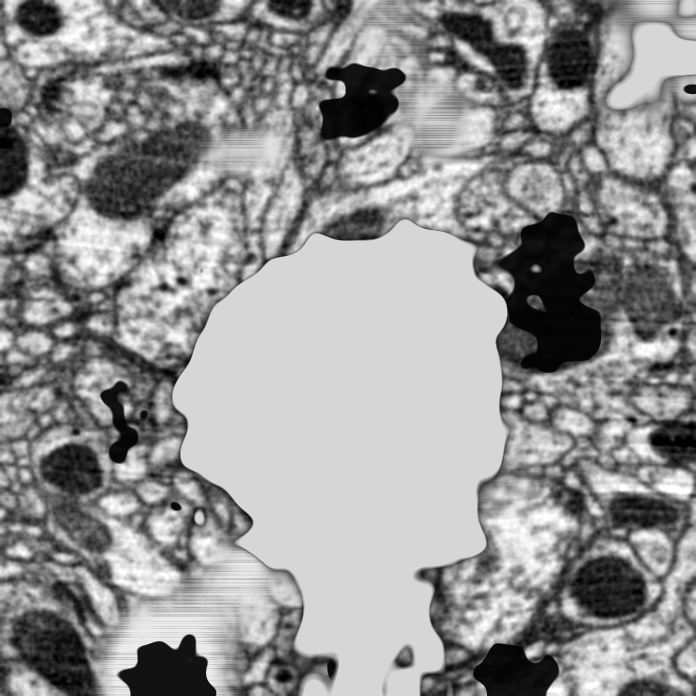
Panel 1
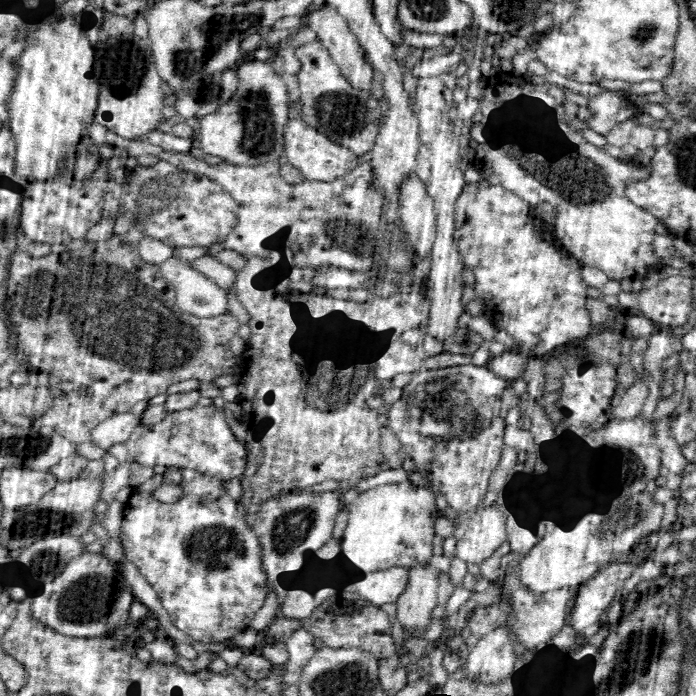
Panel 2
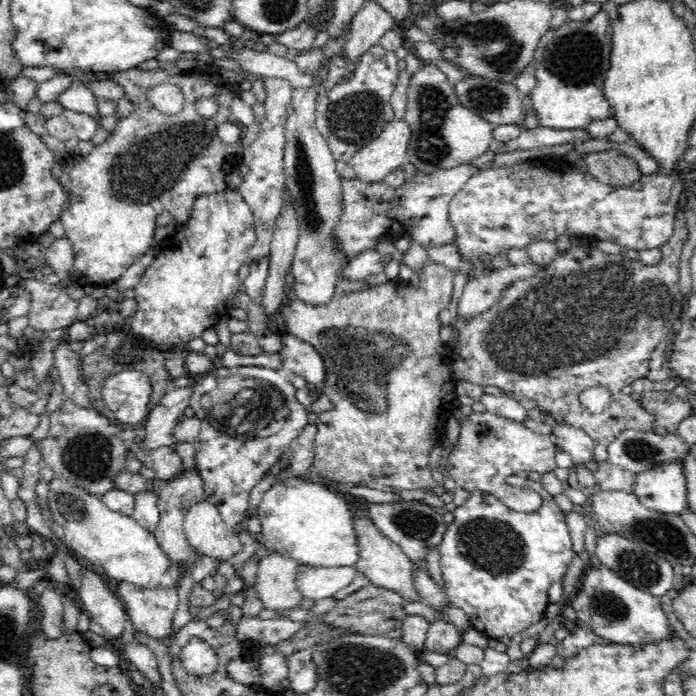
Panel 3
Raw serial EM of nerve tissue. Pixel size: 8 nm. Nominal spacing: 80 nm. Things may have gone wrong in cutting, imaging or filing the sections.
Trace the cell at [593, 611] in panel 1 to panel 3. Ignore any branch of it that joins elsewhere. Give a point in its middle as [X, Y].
[612, 608]

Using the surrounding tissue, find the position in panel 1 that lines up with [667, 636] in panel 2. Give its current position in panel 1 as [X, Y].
[29, 636]

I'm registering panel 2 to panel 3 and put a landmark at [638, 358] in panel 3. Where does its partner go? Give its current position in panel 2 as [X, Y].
[44, 349]

